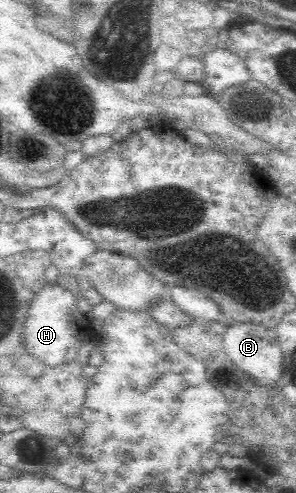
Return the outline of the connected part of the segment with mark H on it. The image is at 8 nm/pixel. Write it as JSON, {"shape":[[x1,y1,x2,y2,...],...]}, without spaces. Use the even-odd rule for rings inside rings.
{"shape":[[57,282,47,284,41,290,41,296,37,296,37,300,31,300,29,312,25,316,25,330,23,330,25,346,31,356,41,358,51,366,57,366,61,362,69,362,75,358,81,344,77,340,79,328,75,322,69,320,69,314,67,314,69,308,75,308,75,306,77,306,77,300,73,300,71,292,61,288]]}

